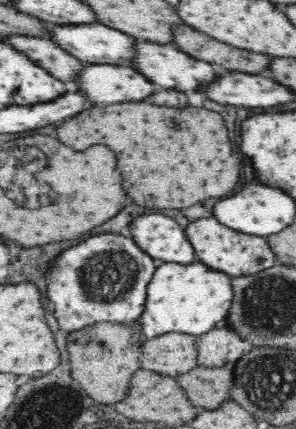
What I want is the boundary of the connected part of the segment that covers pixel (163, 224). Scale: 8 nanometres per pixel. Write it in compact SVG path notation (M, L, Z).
M143 214L129 224L131 238L153 260L163 262L195 262L193 248L179 224L163 214Z

